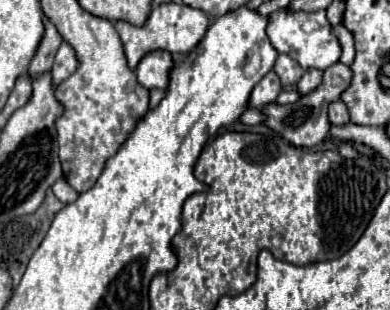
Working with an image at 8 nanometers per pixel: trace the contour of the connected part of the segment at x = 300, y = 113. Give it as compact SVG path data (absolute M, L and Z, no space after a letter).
M335 63L329 69L325 69L323 75L323 85L319 85L313 93L301 97L297 103L289 103L289 105L279 105L277 101L269 103L263 107L263 115L265 115L265 125L275 131L277 135L281 135L285 141L289 141L295 147L315 147L319 145L327 133L329 133L329 119L327 119L327 105L329 101L337 101L339 93L343 89L347 89L351 81L351 73L349 67L343 63Z

